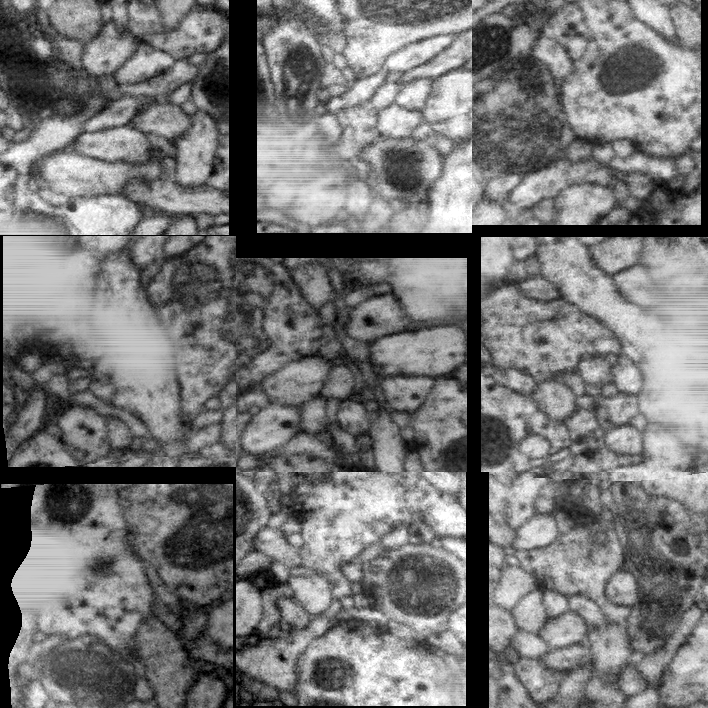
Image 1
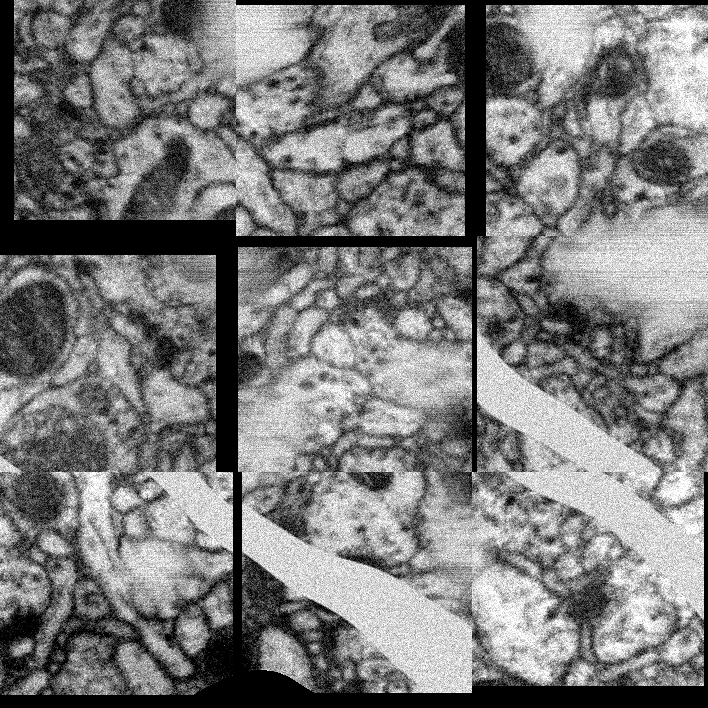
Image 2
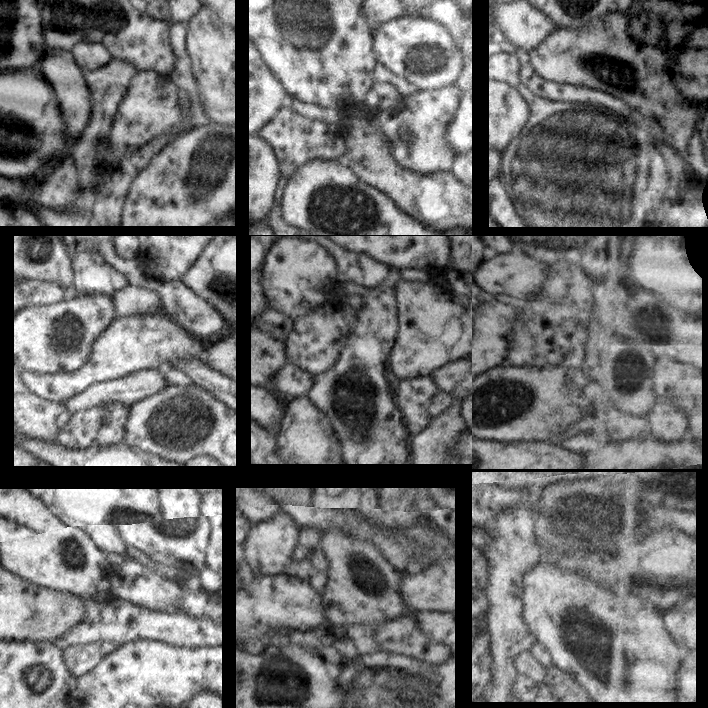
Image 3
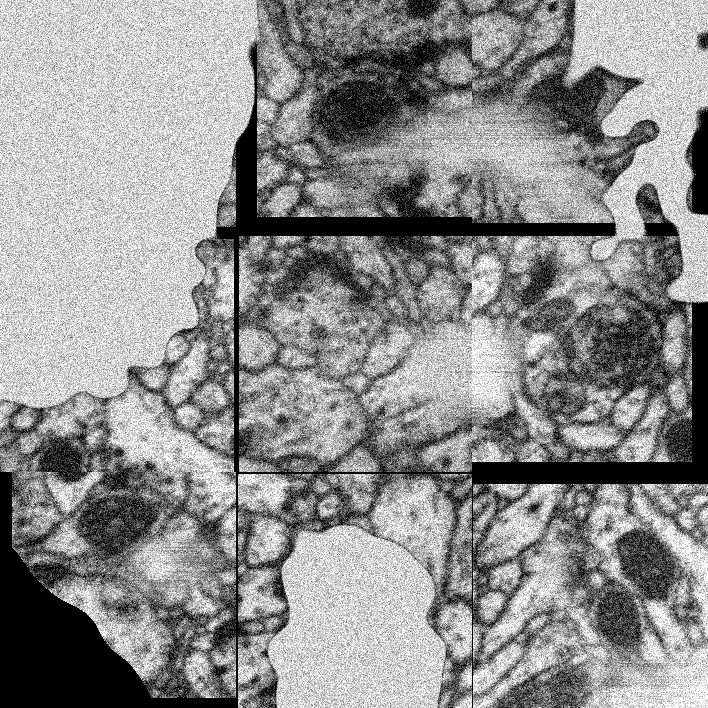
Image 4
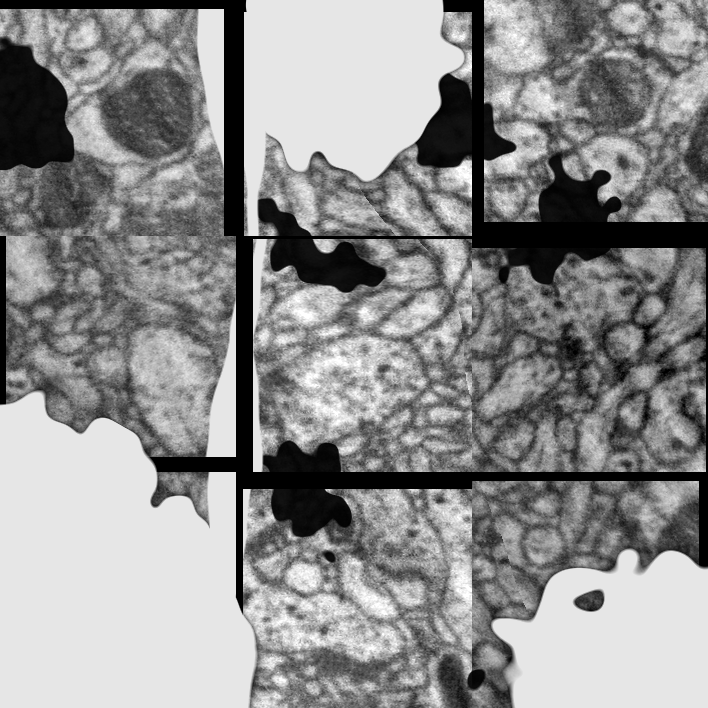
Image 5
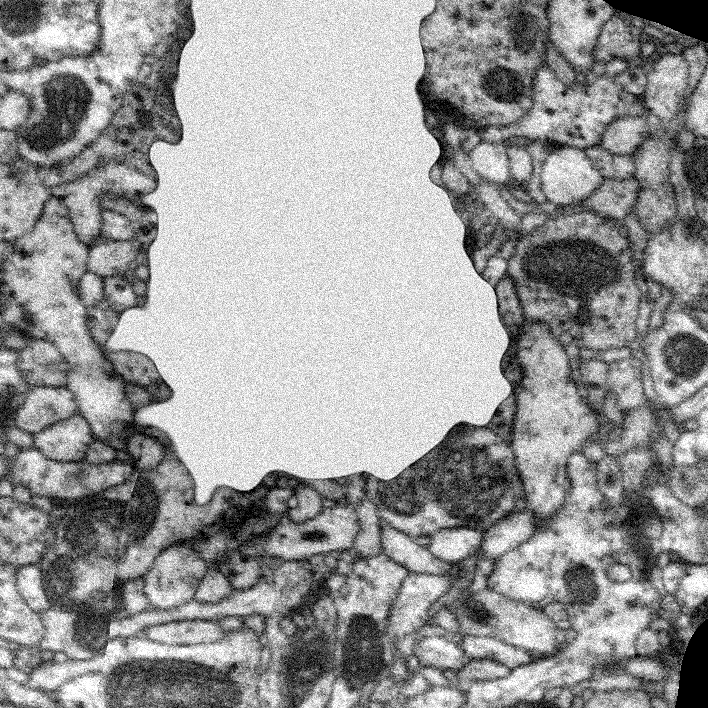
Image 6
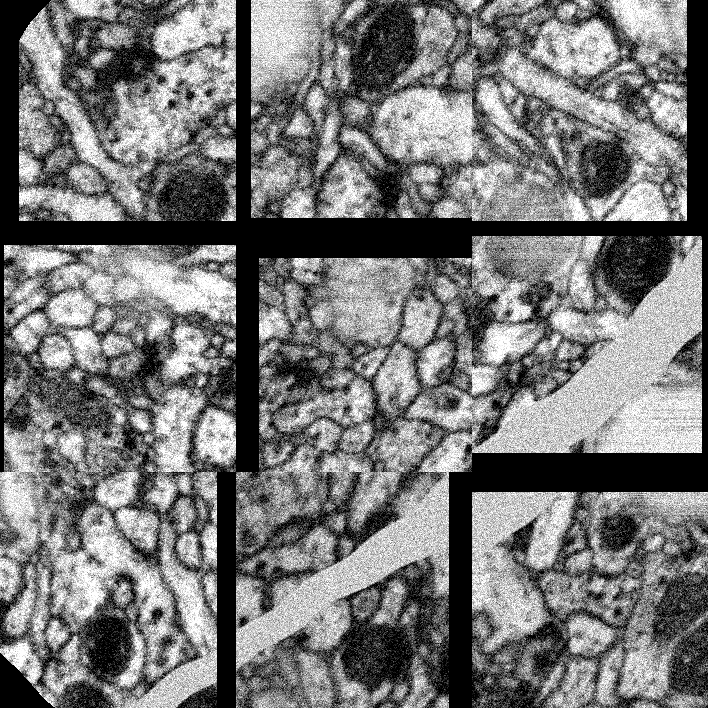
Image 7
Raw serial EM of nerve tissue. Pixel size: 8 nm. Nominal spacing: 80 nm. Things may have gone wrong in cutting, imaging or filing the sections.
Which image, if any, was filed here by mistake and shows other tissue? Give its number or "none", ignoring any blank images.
3

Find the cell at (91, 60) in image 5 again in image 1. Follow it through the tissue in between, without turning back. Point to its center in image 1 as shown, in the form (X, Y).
(167, 120)

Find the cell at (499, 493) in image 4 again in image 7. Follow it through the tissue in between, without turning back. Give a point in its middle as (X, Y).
(453, 410)

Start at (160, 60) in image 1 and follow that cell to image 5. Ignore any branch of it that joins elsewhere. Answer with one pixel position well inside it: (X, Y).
(86, 35)

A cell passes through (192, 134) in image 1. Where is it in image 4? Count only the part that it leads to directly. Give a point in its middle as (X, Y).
(635, 452)

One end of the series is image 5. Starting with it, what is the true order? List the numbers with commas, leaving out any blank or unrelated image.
5, 2, 7, 4, 6, 1

